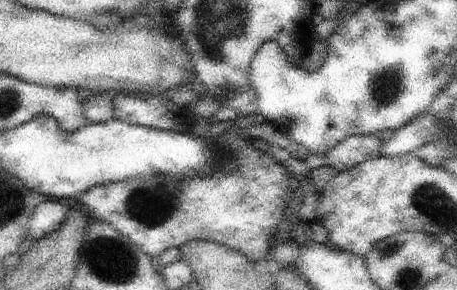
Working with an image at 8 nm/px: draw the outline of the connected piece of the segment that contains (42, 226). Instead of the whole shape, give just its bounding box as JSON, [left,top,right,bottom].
[30,200,68,241]

